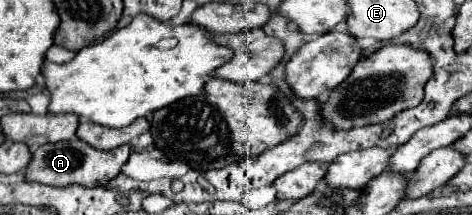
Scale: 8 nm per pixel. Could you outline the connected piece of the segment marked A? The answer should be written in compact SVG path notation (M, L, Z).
M70 139L62 143L46 143L46 145L40 145L36 151L32 151L32 161L28 165L26 179L54 185L54 187L66 187L74 183L86 185L86 187L106 185L106 181L112 181L120 173L130 153L132 153L130 145L120 145L118 149L110 149L110 151L98 151L80 139Z

